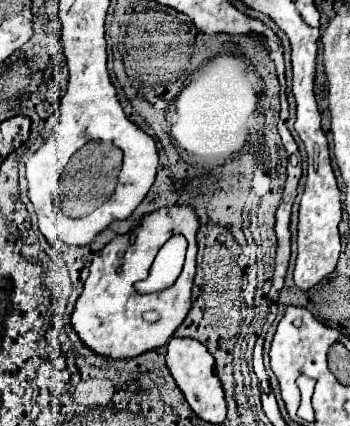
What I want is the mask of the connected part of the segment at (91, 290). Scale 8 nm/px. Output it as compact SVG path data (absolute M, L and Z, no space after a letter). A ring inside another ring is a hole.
M172 205L172 207L162 207L152 213L146 213L136 227L132 227L128 233L116 235L106 243L100 251L94 253L94 259L90 263L90 273L84 283L84 291L76 301L76 307L72 311L72 327L80 335L80 339L96 353L108 355L108 357L136 357L148 349L156 349L160 345L166 345L178 325L184 321L192 307L192 279L196 273L196 251L198 251L198 241L196 233L200 229L198 215L192 205ZM182 233L188 239L188 253L186 253L186 263L182 269L182 275L176 279L176 283L160 293L152 295L140 295L134 291L134 283L146 279L151 265L160 251L160 247L174 235Z

